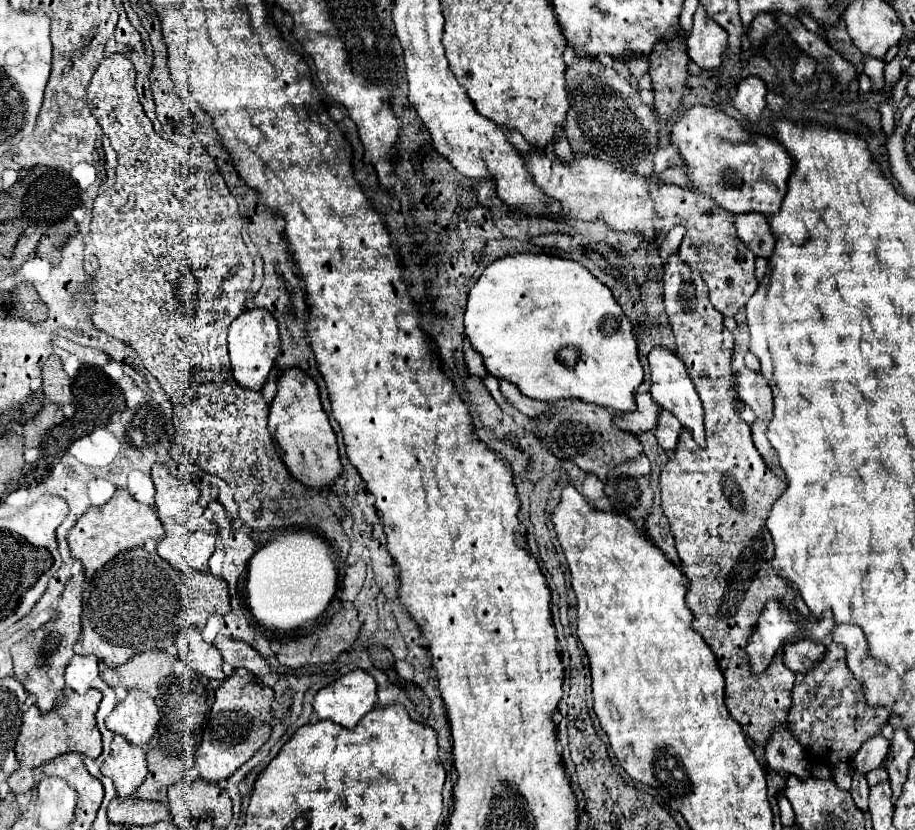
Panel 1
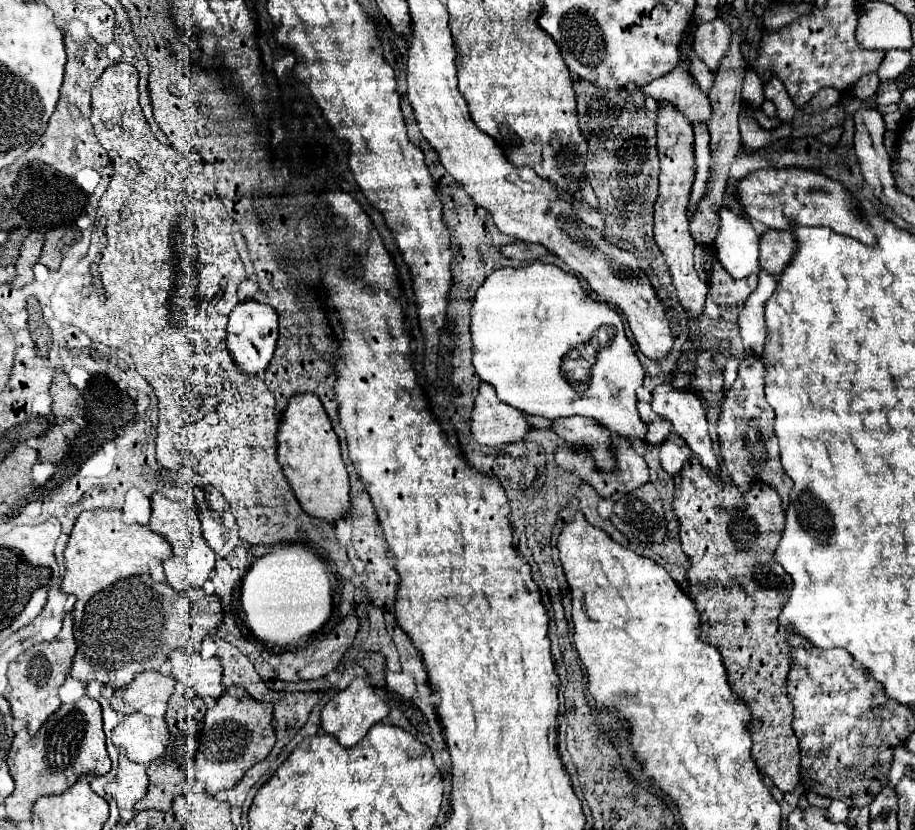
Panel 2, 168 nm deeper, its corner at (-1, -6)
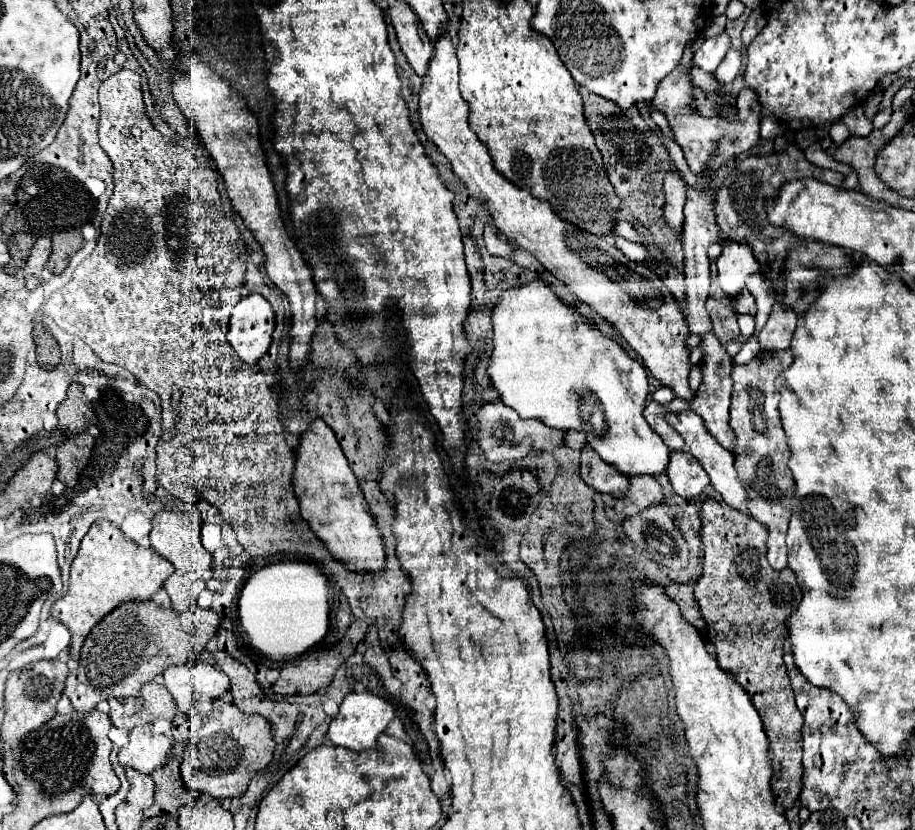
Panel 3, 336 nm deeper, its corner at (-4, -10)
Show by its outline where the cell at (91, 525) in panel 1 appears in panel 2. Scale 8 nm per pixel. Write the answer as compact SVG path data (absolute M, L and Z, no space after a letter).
M96 509L84 511L70 535L68 547L64 551L64 565L66 573L60 585L60 591L66 595L74 595L74 627L80 625L82 615L86 611L88 599L94 597L98 591L106 589L108 585L146 575L150 571L150 561L166 561L172 555L172 549L164 537L150 531L144 525L128 525L122 521L122 511L118 509Z

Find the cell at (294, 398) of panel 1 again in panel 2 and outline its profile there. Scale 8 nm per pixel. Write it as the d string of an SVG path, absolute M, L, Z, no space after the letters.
M312 393L294 395L288 409L282 413L278 427L278 461L284 475L294 489L294 495L302 509L316 519L336 523L350 513L350 481L346 465L340 455L340 443L332 429L332 423Z

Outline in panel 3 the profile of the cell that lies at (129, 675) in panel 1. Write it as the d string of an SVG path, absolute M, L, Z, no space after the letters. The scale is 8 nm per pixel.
M149 681L141 687L139 699L111 699L109 717L115 727L131 729L137 725L145 725L153 719L173 719L175 701L165 685L157 681Z

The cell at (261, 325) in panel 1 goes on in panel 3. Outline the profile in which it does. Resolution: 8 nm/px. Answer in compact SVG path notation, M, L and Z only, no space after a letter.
M251 293L231 311L227 341L245 363L255 367L273 341L273 329L275 313L269 301L259 293Z

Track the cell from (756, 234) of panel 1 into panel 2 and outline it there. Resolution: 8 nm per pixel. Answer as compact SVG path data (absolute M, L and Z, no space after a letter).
M766 231L760 237L760 265L770 275L778 277L790 263L796 251L794 231Z

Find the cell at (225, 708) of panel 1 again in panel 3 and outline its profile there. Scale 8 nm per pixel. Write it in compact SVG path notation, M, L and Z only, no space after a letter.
M217 699L213 713L197 733L197 791L207 791L215 799L241 797L253 775L269 765L273 751L271 723L263 715L247 715L235 703Z

